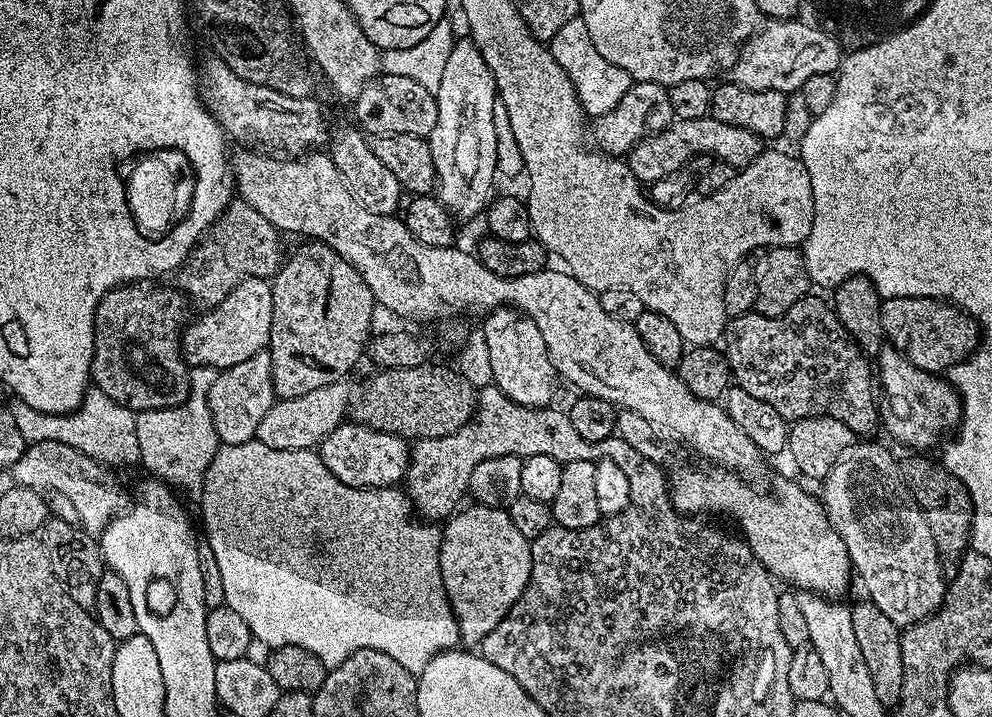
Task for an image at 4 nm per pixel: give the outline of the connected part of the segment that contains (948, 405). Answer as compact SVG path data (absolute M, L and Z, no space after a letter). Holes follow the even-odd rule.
M885 346L881 348L878 357L878 388L884 391L878 400L878 411L883 427L888 427L888 432L900 444L905 444L908 450L928 450L931 444L939 445L940 432L955 429L960 422L960 398L956 394L956 389L948 383L947 379L931 372L923 372L920 368L915 368L897 348ZM916 407L924 411L924 420L916 420Z

